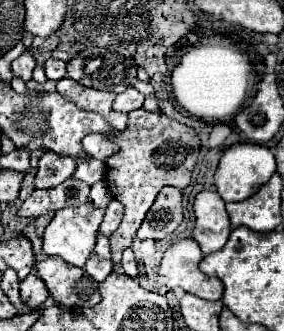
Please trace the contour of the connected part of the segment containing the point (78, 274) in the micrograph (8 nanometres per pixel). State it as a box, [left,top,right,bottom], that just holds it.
[37,257,101,307]

